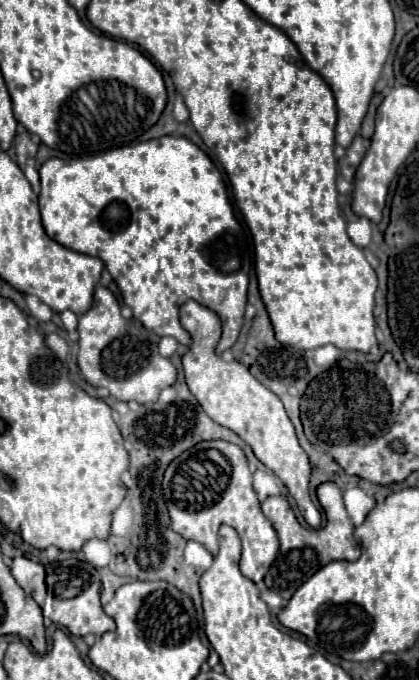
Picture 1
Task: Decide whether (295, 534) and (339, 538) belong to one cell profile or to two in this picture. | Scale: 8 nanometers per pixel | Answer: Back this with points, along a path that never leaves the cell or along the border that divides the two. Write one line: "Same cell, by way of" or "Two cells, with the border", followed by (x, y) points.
Same cell, by way of (318, 541)

